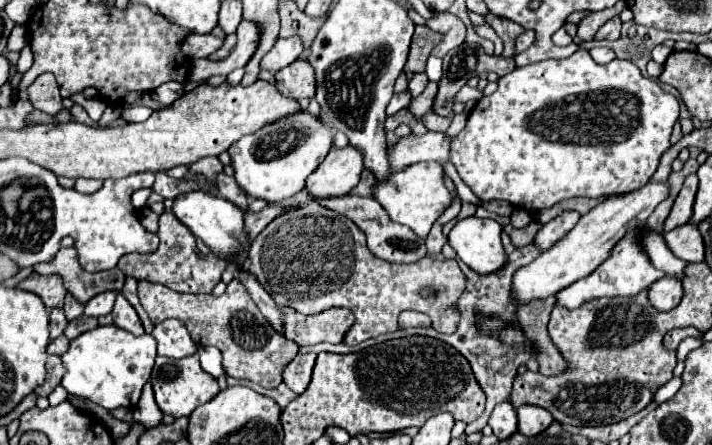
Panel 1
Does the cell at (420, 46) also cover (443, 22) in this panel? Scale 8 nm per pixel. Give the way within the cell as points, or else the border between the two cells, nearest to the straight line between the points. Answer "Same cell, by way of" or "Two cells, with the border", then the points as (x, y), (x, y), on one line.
Two cells, with the border (426, 24), (427, 27), (429, 27), (429, 29), (432, 29), (433, 31), (439, 33), (444, 33), (443, 41), (441, 41), (431, 51), (430, 56)

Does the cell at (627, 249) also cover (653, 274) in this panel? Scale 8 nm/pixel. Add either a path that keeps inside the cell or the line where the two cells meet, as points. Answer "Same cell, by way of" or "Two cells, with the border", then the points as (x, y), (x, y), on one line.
Same cell, by way of (640, 264)

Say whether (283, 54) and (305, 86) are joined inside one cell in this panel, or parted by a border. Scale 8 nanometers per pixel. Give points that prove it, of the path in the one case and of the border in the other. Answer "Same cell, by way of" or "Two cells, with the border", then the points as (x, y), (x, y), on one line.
Two cells, with the border (275, 74), (277, 74), (277, 71), (281, 71), (281, 69), (284, 69), (285, 67), (291, 65), (293, 61), (298, 60)

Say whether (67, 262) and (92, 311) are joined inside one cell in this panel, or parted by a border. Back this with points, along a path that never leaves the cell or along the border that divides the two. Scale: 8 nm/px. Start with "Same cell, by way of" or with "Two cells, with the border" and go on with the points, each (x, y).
Two cells, with the border (85, 304), (87, 304), (93, 297), (96, 297), (99, 293), (114, 290), (118, 292)

